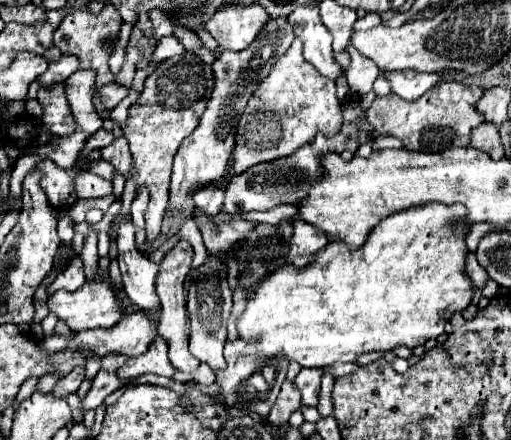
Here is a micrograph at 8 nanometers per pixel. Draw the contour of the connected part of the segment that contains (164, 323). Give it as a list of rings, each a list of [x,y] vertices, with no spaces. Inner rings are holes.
[[[177,242],[163,258],[163,262],[159,264],[159,278],[155,282],[155,288],[157,288],[157,294],[159,294],[159,300],[161,300],[161,314],[159,314],[159,334],[169,342],[169,358],[171,358],[171,364],[181,370],[181,372],[193,372],[197,366],[199,366],[199,360],[197,358],[191,358],[191,352],[189,352],[189,342],[187,342],[187,336],[185,336],[185,326],[187,326],[187,316],[185,316],[185,306],[183,306],[183,280],[185,280],[185,274],[189,272],[189,266],[191,266],[191,260],[193,260],[193,248],[189,242]]]

